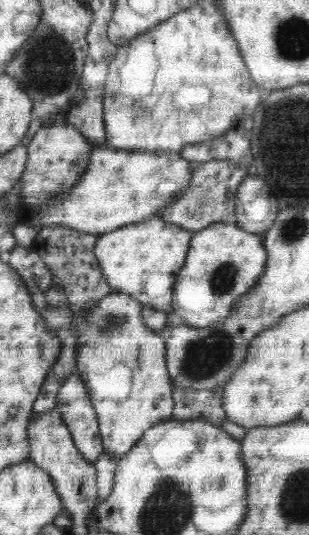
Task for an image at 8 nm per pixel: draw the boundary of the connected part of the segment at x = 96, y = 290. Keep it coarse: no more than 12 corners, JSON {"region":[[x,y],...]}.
{"region":[[44,227],[33,247],[72,311],[118,291],[98,274],[97,234]]}

